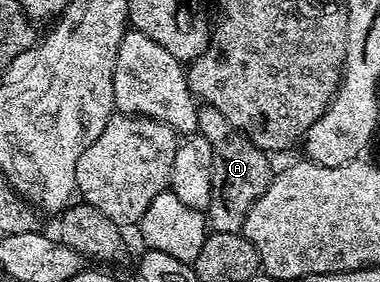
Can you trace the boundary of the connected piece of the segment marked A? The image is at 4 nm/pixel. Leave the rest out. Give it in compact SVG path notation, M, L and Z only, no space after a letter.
M202 106L197 117L197 131L213 147L213 198L216 205L210 206L207 212L208 226L219 233L241 231L245 226L245 215L251 209L251 205L255 205L255 201L271 185L275 167L269 164L270 156L256 147L242 131L236 131L231 121L227 121L227 117L219 113L219 109Z

